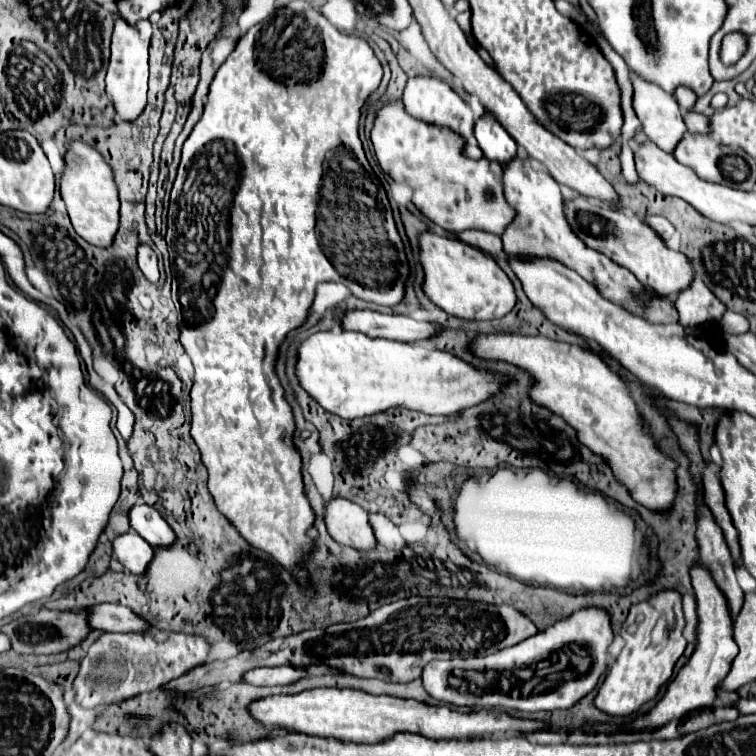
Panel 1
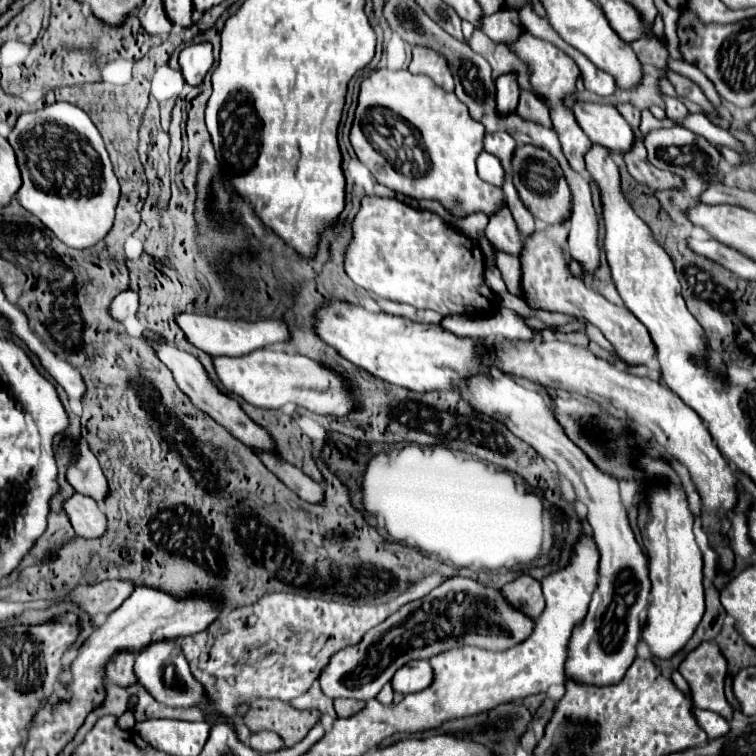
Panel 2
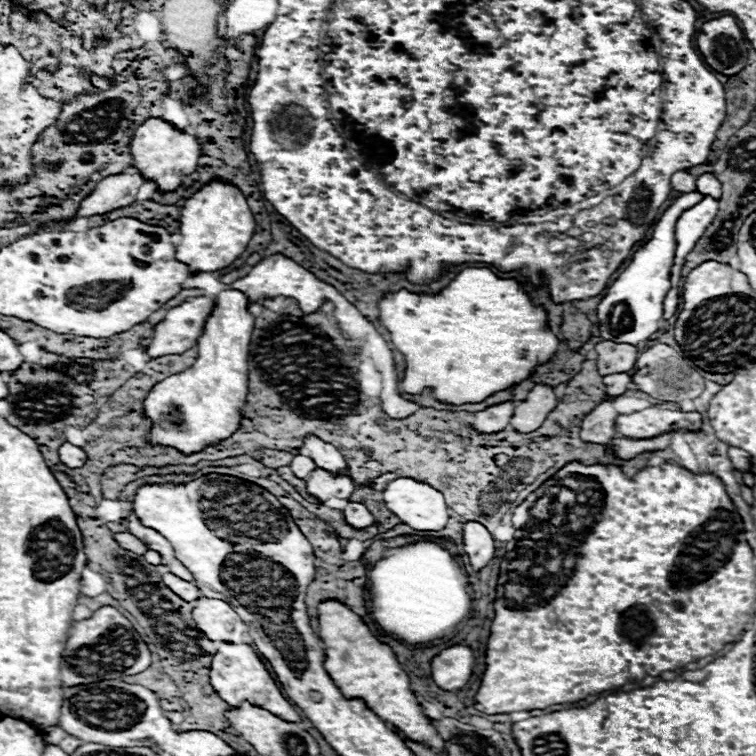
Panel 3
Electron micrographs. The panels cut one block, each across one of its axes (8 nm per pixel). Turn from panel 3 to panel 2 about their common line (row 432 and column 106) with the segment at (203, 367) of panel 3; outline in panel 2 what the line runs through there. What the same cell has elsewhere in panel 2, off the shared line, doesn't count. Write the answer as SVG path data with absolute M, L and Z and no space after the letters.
M56 102L42 110L20 114L12 132L8 134L8 142L16 152L16 160L22 172L18 202L70 248L90 248L100 242L114 224L114 210L120 200L120 184L112 170L104 140L88 114L68 102Z

